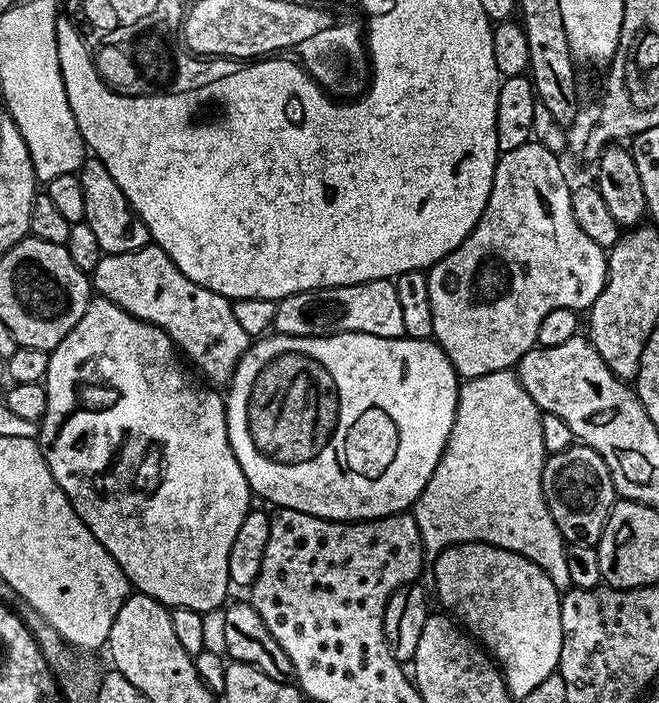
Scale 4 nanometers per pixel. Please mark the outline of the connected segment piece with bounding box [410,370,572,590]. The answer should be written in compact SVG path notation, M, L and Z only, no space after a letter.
M515 371L467 377L456 394L454 426L442 458L410 509L410 515L418 522L425 553L439 554L458 544L493 544L496 548L522 554L537 564L556 588L571 589L570 570L566 567L566 541L546 506L542 490L545 459L540 407L530 394L526 394Z

